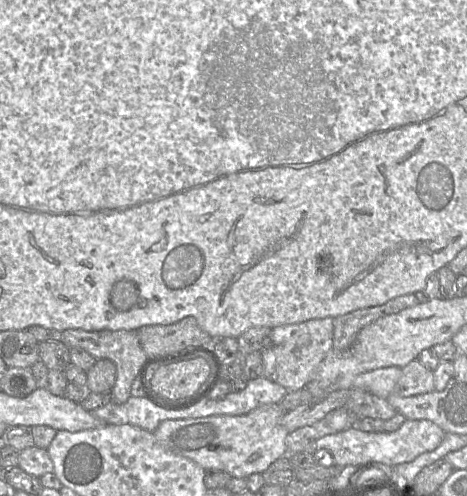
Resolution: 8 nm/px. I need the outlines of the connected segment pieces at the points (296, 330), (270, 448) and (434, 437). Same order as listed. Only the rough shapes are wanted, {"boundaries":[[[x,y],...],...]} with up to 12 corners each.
{"boundaries":[[[334,319],[271,329],[263,376],[304,388],[333,348]],[[280,403],[165,420],[165,449],[233,478],[287,454]],[[406,419],[394,432],[351,427],[315,441],[334,464],[408,463],[446,432]]]}

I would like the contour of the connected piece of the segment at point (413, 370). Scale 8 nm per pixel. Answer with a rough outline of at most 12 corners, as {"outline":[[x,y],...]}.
{"outline":[[418,359],[402,368],[394,393],[435,391],[434,371]]}

